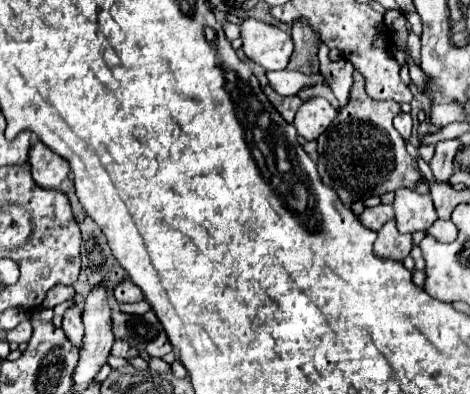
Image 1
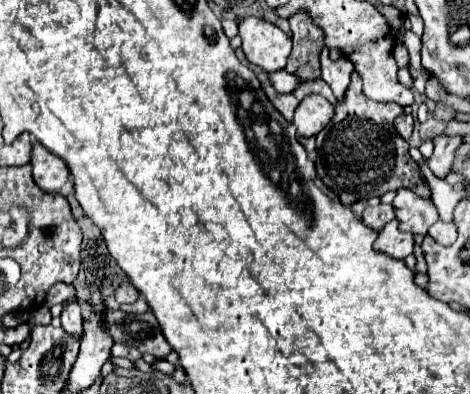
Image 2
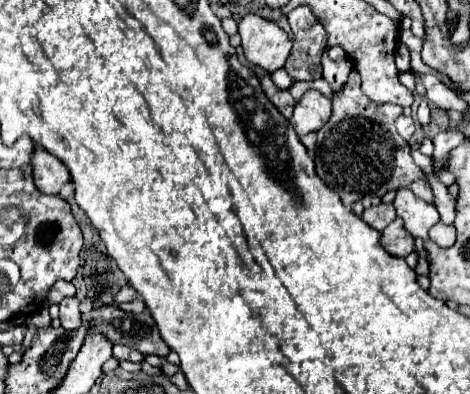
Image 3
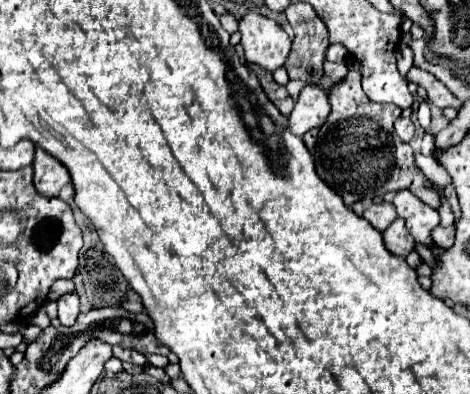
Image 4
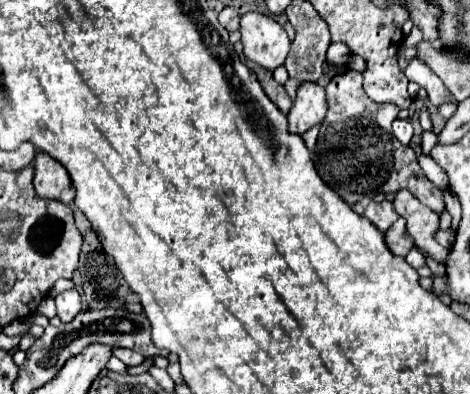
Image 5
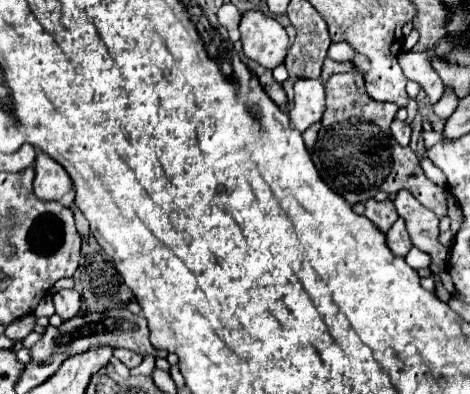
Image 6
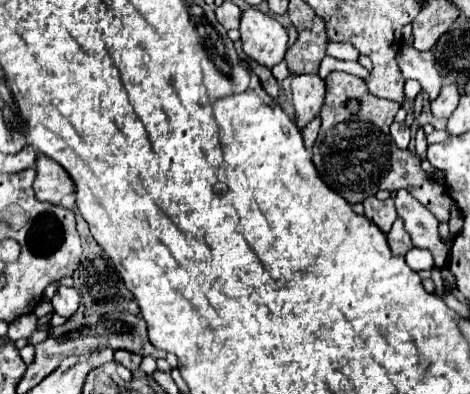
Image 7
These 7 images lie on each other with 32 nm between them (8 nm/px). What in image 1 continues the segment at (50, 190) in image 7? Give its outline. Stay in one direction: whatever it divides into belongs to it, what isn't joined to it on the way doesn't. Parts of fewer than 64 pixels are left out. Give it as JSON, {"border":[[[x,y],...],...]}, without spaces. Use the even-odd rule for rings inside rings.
{"border":[[[34,140],[28,152],[28,164],[32,168],[32,178],[38,186],[46,190],[58,190],[62,180],[68,176],[70,166],[68,162],[52,152],[44,142]]]}

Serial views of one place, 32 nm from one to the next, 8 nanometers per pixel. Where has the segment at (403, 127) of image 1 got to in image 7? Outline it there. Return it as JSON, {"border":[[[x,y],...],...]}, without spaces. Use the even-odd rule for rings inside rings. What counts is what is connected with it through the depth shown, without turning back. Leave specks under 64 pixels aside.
{"border":[[[394,122],[394,124],[390,126],[390,134],[392,134],[394,142],[396,142],[400,148],[408,148],[410,128],[408,128],[404,122]]]}

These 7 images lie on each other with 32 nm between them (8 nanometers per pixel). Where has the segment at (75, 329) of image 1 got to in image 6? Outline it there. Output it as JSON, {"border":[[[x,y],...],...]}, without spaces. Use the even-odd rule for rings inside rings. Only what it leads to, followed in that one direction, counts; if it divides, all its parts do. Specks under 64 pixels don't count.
{"border":[[[60,290],[54,294],[56,314],[66,322],[72,320],[80,312],[80,294],[76,290]]]}

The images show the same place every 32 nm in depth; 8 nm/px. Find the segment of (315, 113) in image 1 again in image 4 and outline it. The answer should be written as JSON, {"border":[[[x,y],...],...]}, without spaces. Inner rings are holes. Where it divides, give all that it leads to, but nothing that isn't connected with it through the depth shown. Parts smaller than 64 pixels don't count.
{"border":[[[308,86],[302,90],[302,94],[296,100],[296,106],[288,118],[290,130],[296,136],[304,136],[308,130],[320,128],[324,124],[324,120],[328,118],[328,112],[330,112],[328,96],[320,88]]]}

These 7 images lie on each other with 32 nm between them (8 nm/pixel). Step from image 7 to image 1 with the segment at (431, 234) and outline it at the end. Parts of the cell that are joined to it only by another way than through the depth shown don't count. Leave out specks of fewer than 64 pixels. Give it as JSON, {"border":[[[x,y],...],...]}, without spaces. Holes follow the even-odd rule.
{"border":[[[406,188],[396,190],[394,212],[398,232],[426,232],[428,226],[438,218],[430,194],[418,194]]]}

